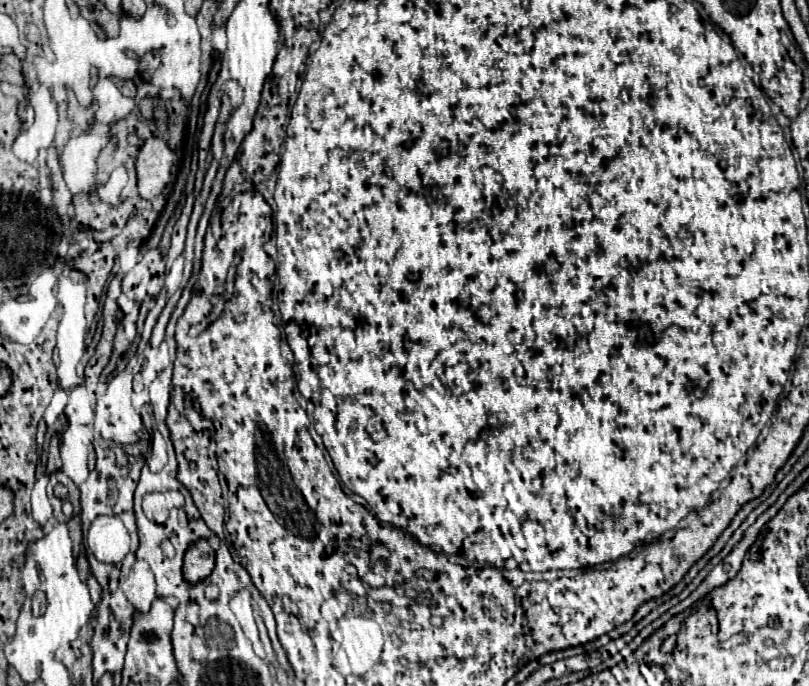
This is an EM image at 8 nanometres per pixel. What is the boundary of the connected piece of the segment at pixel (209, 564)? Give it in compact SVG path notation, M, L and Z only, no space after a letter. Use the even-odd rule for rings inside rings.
M206 539L196 541L184 557L184 577L190 583L198 583L200 579L206 579L212 573L212 567L214 567L212 547L208 545Z

